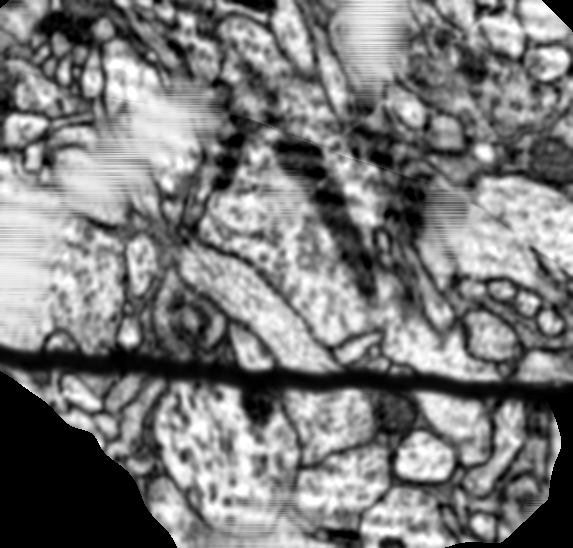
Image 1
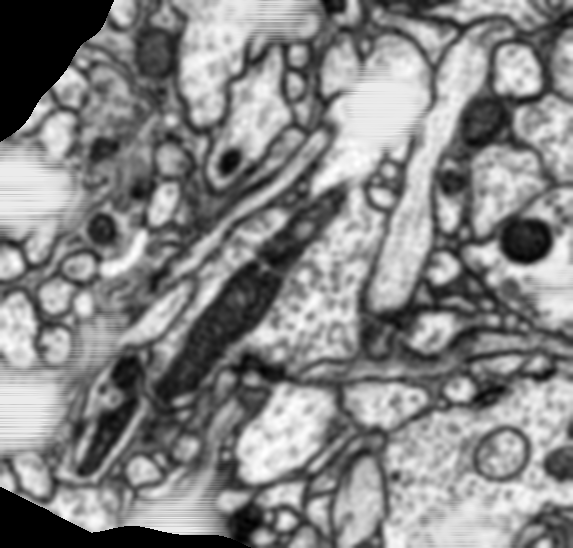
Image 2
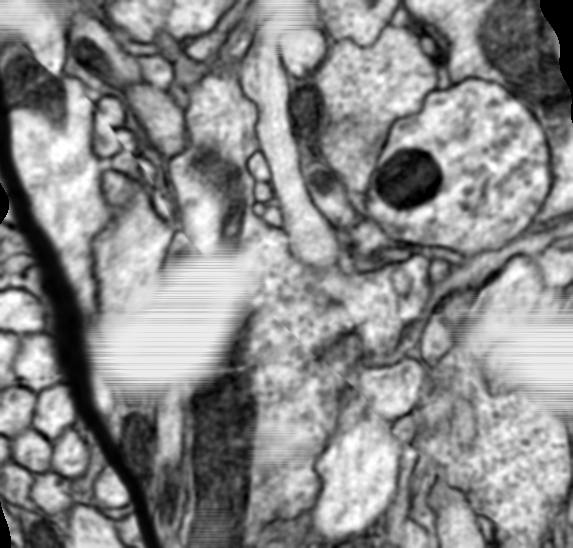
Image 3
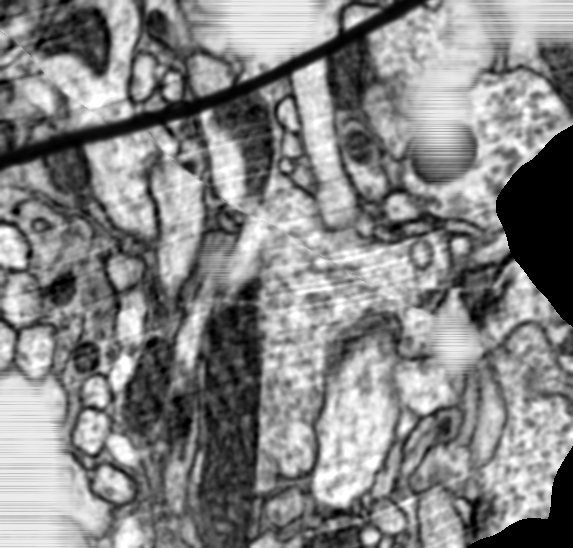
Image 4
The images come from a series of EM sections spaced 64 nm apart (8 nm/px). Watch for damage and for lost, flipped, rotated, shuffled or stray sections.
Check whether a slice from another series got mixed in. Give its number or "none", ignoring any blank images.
none

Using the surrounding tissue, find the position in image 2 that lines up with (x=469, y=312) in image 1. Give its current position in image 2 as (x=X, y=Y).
(x=321, y=103)

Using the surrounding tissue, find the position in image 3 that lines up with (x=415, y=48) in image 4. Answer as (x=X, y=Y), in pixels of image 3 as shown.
(x=359, y=88)

